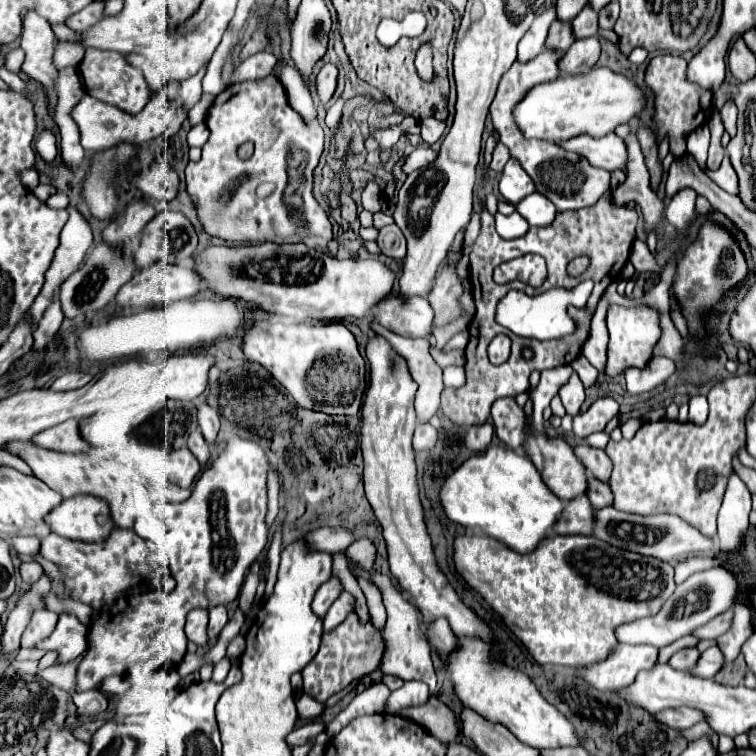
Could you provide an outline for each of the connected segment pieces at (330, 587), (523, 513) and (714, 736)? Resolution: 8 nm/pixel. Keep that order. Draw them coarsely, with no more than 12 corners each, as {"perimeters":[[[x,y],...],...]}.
{"perimeters":[[[335,575],[317,589],[313,605],[319,617],[341,593],[341,581]],[[505,445],[441,489],[445,515],[517,553],[553,533],[563,503]],[[697,723],[685,731],[689,741],[699,737],[711,739],[713,749],[719,747],[719,733],[707,723]]]}

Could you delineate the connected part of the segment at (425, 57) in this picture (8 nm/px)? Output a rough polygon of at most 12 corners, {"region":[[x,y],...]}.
{"region":[[421,45],[415,65],[419,77],[433,81],[429,47]]}

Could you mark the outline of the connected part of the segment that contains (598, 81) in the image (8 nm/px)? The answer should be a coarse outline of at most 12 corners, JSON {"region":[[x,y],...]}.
{"region":[[607,67],[535,85],[513,117],[563,143],[639,117],[647,95]]}

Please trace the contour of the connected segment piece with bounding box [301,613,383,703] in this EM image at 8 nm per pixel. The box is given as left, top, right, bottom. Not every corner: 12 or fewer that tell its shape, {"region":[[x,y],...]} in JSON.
{"region":[[351,613],[323,633],[301,671],[303,691],[325,703],[375,671],[381,633]]}

